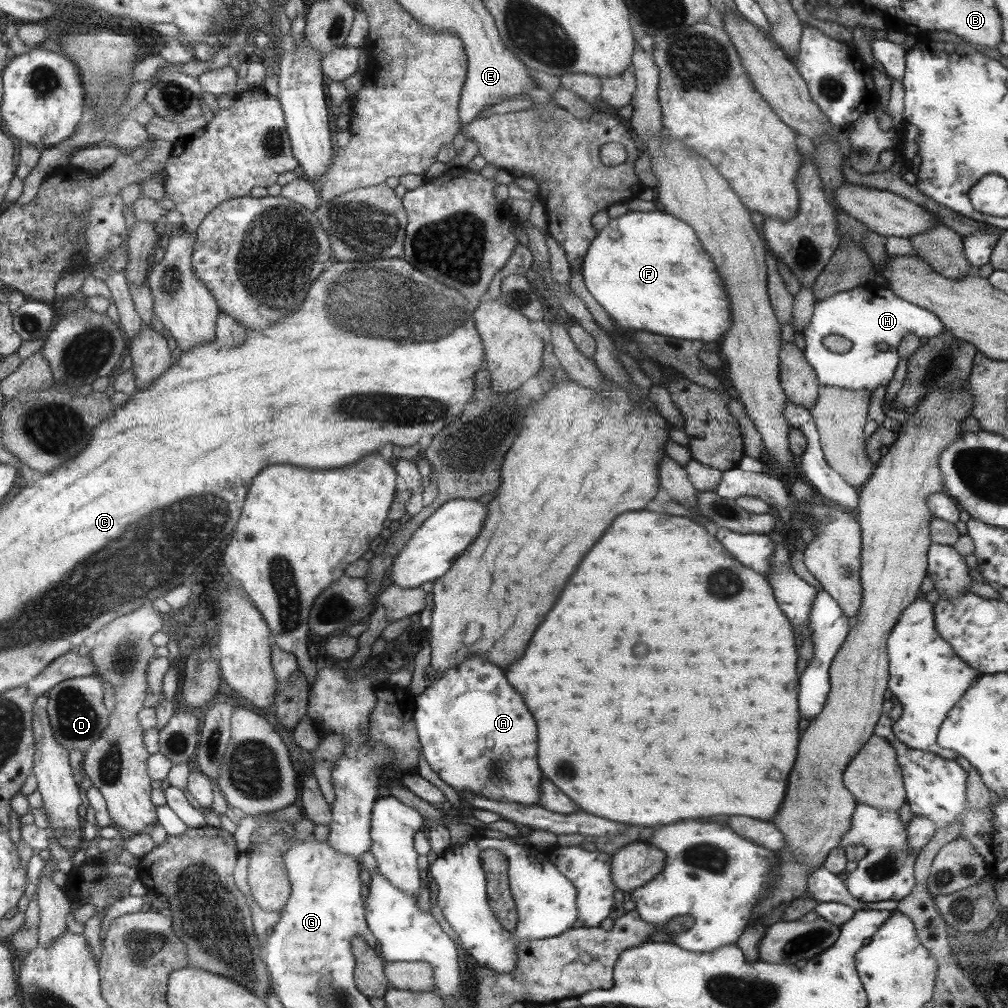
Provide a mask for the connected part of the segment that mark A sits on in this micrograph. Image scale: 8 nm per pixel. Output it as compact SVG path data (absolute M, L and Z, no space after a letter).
M468 657L418 695L417 733L421 748L432 770L462 794L470 791L495 802L514 802L537 806L540 797L540 770L536 760L536 720L526 708L522 696L510 686L504 672L484 660Z

